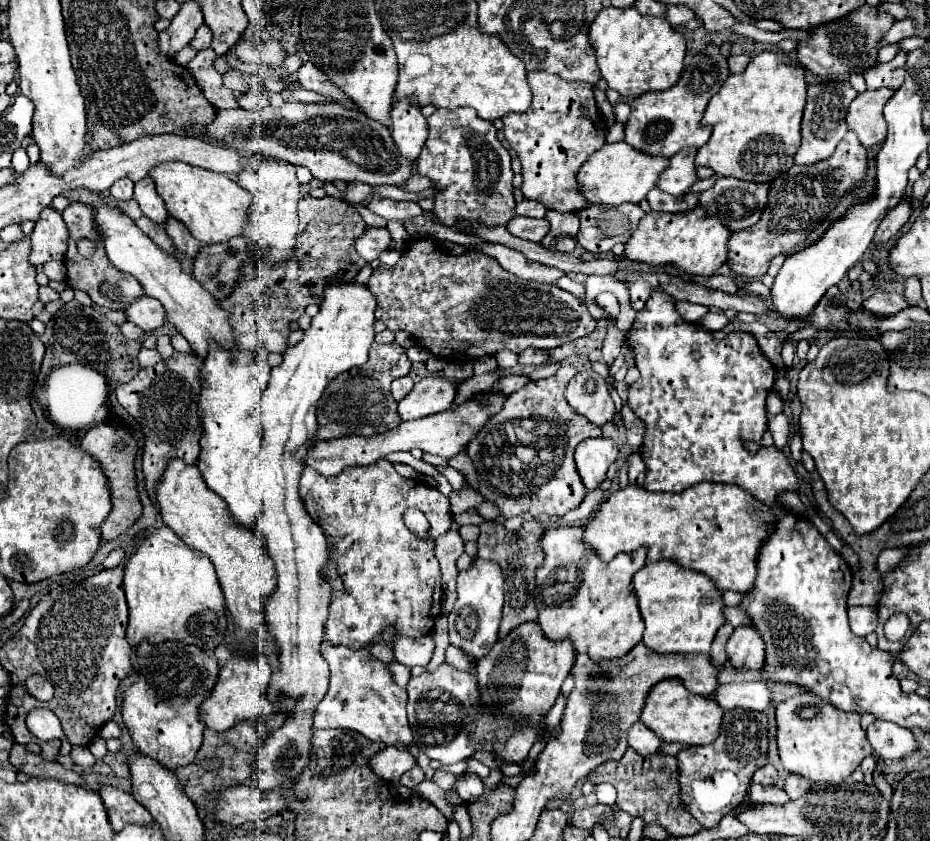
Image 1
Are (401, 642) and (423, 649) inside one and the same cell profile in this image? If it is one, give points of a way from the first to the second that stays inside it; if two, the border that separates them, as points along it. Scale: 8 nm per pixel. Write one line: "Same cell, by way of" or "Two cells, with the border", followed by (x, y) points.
Same cell, by way of (412, 650)

